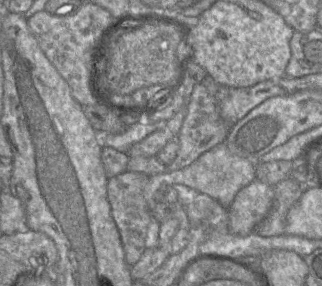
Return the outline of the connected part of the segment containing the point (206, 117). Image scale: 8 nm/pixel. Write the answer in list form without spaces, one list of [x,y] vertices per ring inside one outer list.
[[[196,83],[187,102],[187,115],[176,140],[179,150],[176,158],[167,166],[168,171],[180,170],[195,162],[202,154],[225,142],[230,127],[221,117],[214,95],[202,83]]]

